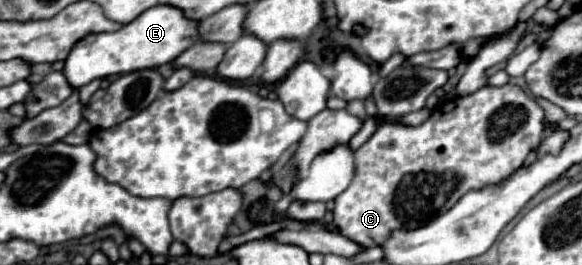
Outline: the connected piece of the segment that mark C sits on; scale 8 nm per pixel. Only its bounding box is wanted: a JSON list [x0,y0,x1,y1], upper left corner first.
[334,84,544,246]

